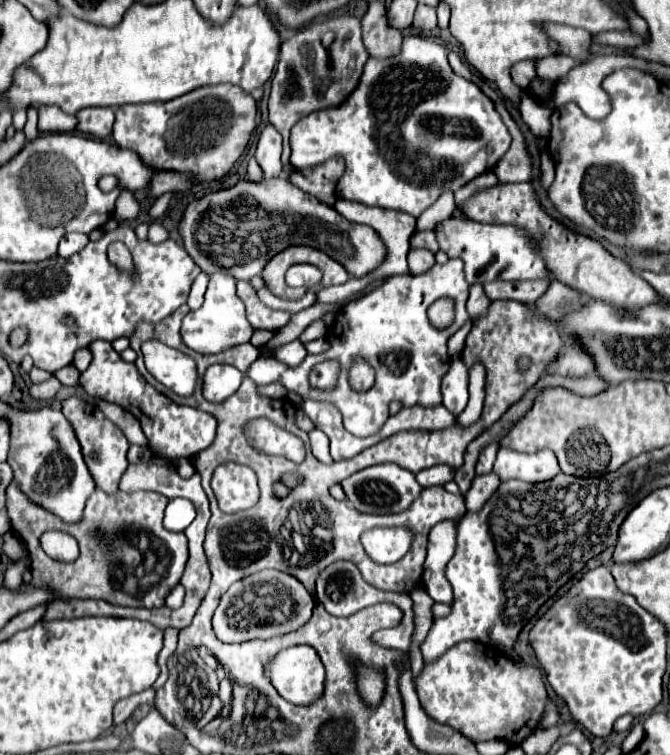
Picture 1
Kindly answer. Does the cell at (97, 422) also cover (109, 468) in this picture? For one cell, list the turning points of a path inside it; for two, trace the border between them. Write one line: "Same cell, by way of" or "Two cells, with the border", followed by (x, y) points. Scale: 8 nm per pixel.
Same cell, by way of (98, 441), (106, 445)

